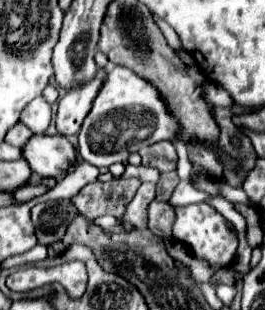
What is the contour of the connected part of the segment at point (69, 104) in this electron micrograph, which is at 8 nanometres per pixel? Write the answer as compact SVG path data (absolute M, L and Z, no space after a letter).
M97 70L97 76L85 84L85 88L71 88L65 96L59 98L59 112L57 112L57 130L63 136L75 136L93 106L97 92L107 76L107 70Z

